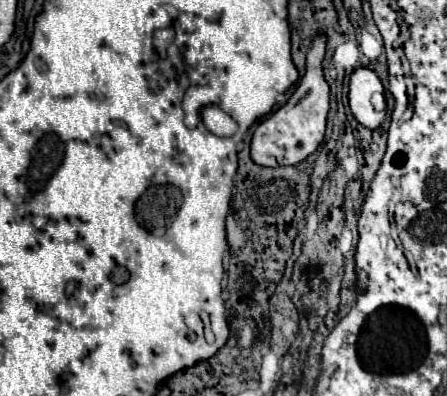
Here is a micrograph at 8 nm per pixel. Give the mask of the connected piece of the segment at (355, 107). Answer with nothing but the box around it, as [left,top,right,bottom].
[349,67,385,131]

